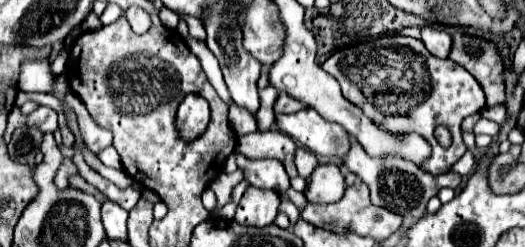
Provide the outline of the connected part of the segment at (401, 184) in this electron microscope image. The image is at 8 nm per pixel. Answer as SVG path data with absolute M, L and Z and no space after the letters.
M352 138L352 148L350 148L348 156L344 156L344 164L368 184L370 200L374 206L388 208L388 210L392 210L404 218L408 218L408 216L422 218L426 214L428 200L432 196L436 196L440 188L458 188L458 184L460 184L460 176L456 176L452 172L432 176L430 172L424 172L422 168L418 168L416 164L412 164L408 160L400 160L394 156L386 156L384 160L370 158L354 138Z

